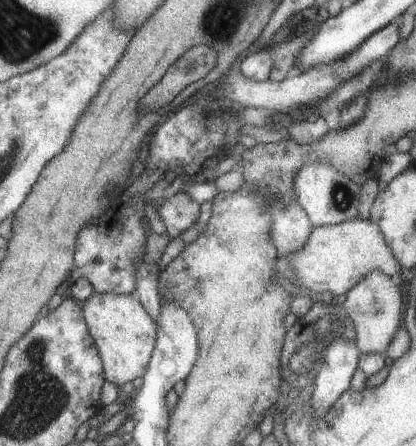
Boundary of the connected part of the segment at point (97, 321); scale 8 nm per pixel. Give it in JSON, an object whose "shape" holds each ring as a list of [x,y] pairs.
{"shape":[[[94,293],[83,307],[90,332],[104,359],[108,381],[120,386],[146,376],[158,346],[159,322],[150,316],[142,300],[134,295]]]}

